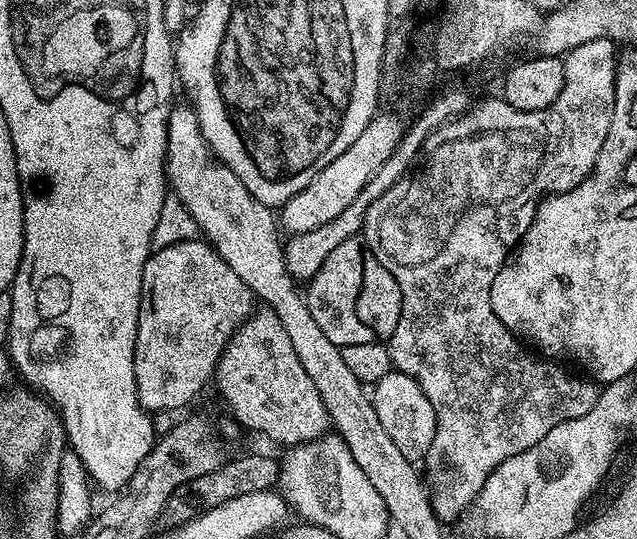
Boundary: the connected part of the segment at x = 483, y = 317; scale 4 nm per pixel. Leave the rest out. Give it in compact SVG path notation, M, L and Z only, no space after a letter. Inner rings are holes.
M608 37L594 38L566 53L562 60L564 86L556 102L544 110L516 110L507 100L496 98L494 114L500 116L494 118L504 118L506 126L518 128L510 134L500 128L488 128L488 172L418 170L384 190L384 194L380 194L380 198L376 198L366 211L361 235L372 254L376 254L380 266L396 278L402 295L400 322L396 322L396 330L388 341L391 365L412 377L436 410L436 438L432 438L432 446L426 449L424 459L434 495L434 513L443 522L457 521L465 513L478 497L493 468L499 468L508 458L536 446L552 426L560 426L560 422L588 414L598 401L600 388L595 381L589 378L577 380L572 373L553 364L550 361L553 359L535 354L506 329L500 318L496 318L490 287L511 252L506 249L506 240L500 242L500 238L482 236L482 232L464 224L472 220L456 220L456 202L462 210L462 206L486 206L486 200L502 200L490 196L492 186L488 186L486 194L482 190L486 190L490 180L508 180L508 172L540 172L538 182L540 186L546 186L546 190L540 192L540 188L536 190L532 186L524 188L528 196L536 196L538 204L556 192L567 192L576 187L594 169L600 146L604 146L604 138L612 122L619 55L615 41Z

